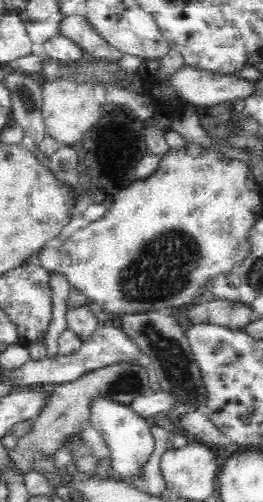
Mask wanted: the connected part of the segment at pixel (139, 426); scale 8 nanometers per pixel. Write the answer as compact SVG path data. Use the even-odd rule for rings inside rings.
M98 400L92 406L89 422L98 429L102 438L106 441L110 457L109 469L114 474L115 480L124 484L144 480L144 476L146 476L144 468L146 468L146 463L156 450L152 430L145 423L145 419L134 414L128 405Z

